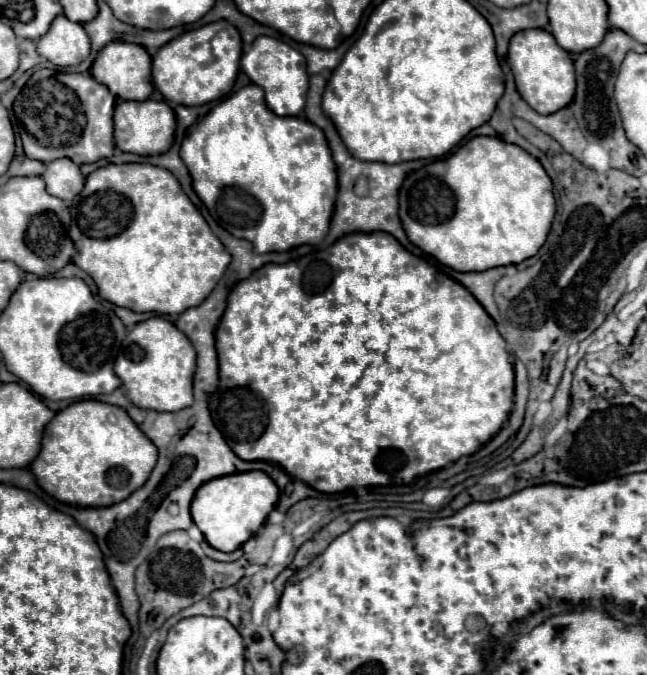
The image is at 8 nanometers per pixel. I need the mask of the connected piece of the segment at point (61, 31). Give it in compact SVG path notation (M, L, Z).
M59 15L49 31L37 41L37 53L59 67L79 65L87 59L89 51L91 43L83 25L65 19L65 15Z

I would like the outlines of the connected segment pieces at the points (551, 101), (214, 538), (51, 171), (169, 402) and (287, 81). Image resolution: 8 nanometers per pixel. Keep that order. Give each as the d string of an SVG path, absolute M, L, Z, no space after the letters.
M525 29L513 35L507 53L509 67L515 75L517 91L541 115L549 115L567 107L575 95L575 67L571 55L557 45L545 29Z
M263 471L233 473L211 479L197 489L191 501L191 517L211 547L219 551L235 551L257 533L257 529L265 523L267 515L273 511L277 501L279 487L267 473Z
M57 159L49 163L43 179L47 183L47 191L63 201L73 201L85 183L79 165L75 165L71 159Z
M151 317L133 327L121 345L115 373L123 381L125 395L141 409L181 411L193 403L191 383L195 373L195 349L191 341L167 319Z
M257 37L251 49L243 55L241 67L255 85L263 87L265 101L269 103L269 109L275 115L301 115L309 89L309 75L307 61L297 49L273 37Z

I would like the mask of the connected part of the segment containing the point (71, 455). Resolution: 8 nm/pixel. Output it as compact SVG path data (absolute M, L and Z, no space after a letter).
M85 399L65 407L47 423L41 439L41 451L31 463L31 471L41 489L57 501L77 507L109 507L113 503L119 503L121 499L127 499L133 491L137 491L137 487L143 487L155 463L157 447L153 447L153 443L121 407L107 405L95 399Z

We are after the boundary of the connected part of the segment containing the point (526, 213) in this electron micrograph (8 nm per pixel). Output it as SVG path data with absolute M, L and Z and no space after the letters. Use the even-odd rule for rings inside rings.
M473 137L453 155L413 171L399 191L405 233L455 271L487 271L533 257L555 217L553 183L543 165L499 137Z

